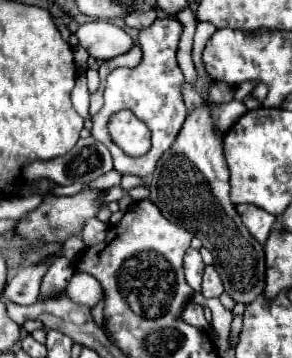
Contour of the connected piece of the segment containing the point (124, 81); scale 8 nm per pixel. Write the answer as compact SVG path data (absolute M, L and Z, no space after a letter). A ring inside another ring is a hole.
M175 17L155 19L155 23L145 27L139 35L139 45L143 49L143 61L133 69L113 69L107 75L105 105L93 117L93 133L91 135L95 139L99 139L103 145L107 145L107 149L113 155L115 169L121 175L137 175L141 179L147 179L153 173L159 157L175 141L175 135L179 133L179 127L183 125L183 119L187 117L187 107L181 99L181 83L185 79L183 79L183 73L181 73L177 59L175 59L181 31L183 31L183 25ZM123 109L137 115L137 119L143 121L151 129L151 149L141 157L131 157L125 151L121 151L109 135L109 129L107 129L109 117L115 115L117 111L123 111Z

